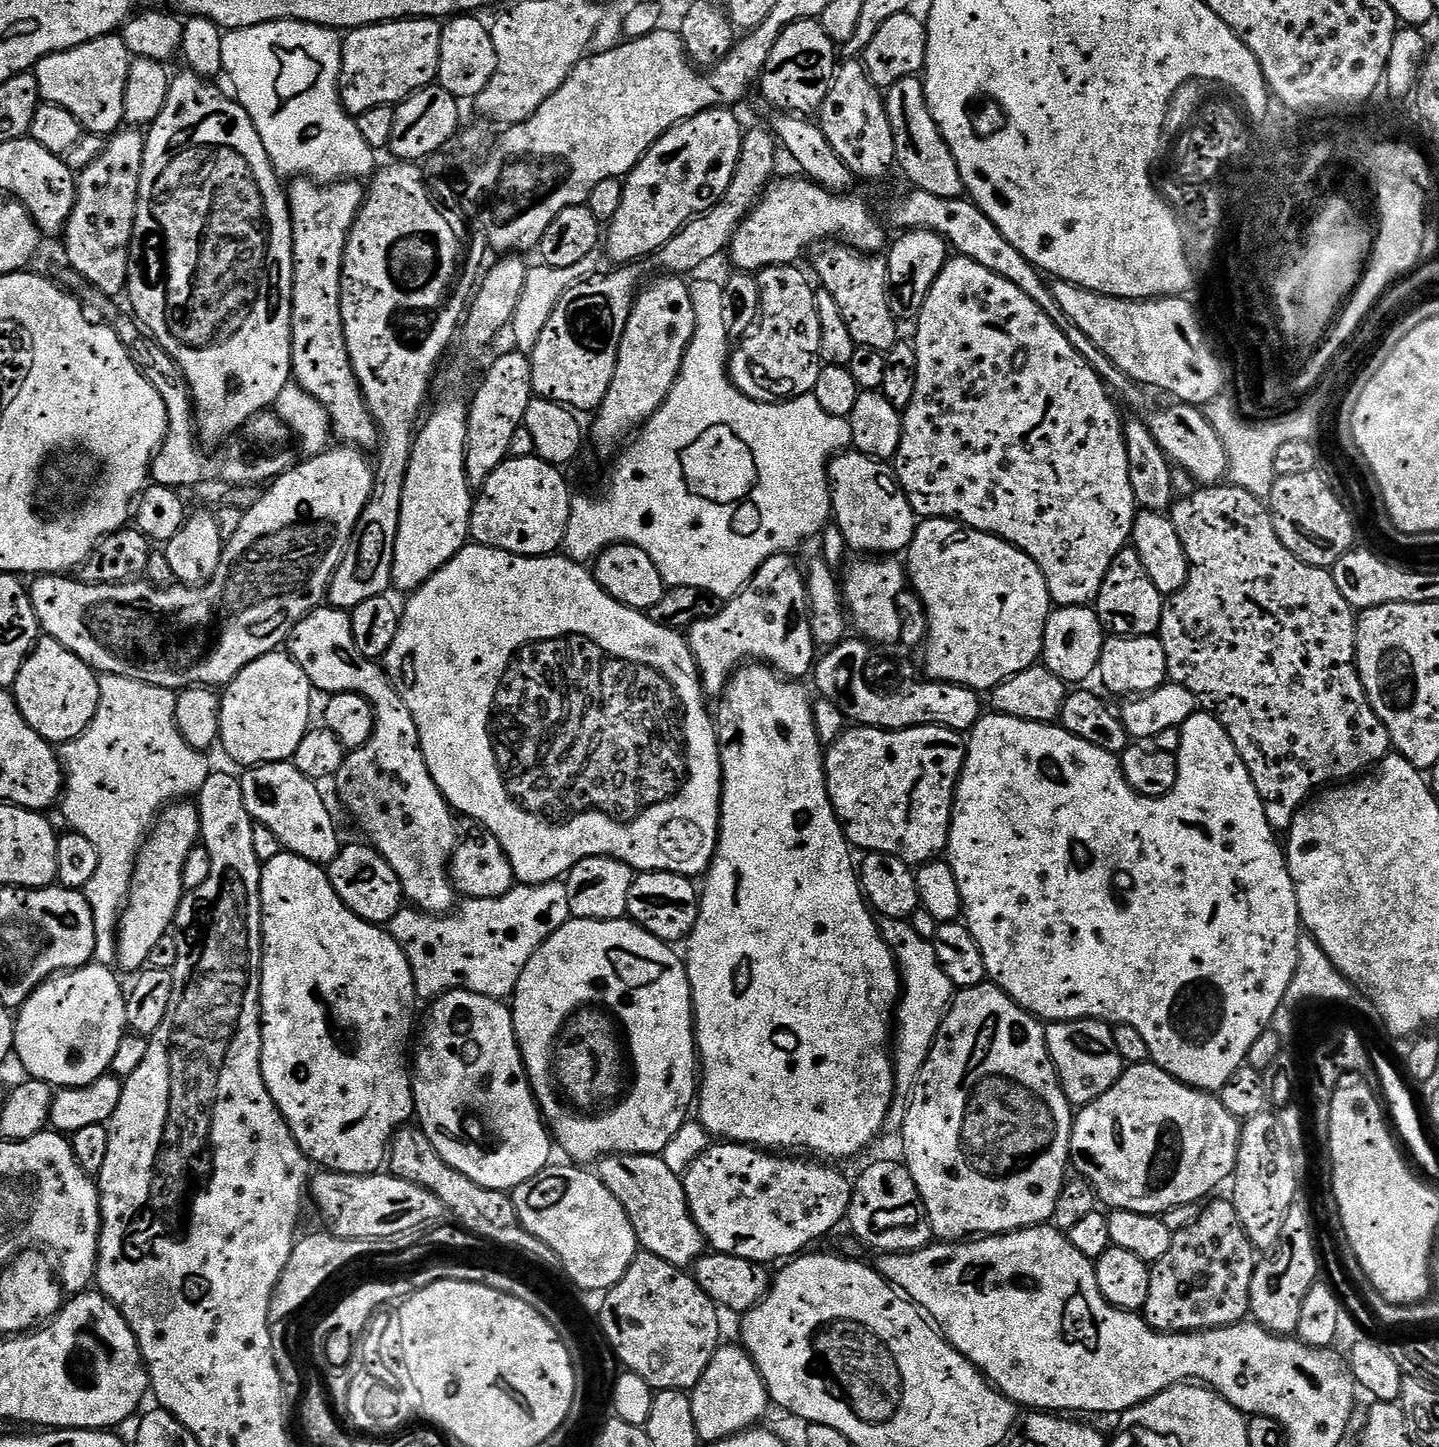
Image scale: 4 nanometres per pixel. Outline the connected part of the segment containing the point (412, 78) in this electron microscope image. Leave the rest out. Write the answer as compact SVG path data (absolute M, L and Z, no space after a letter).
M432 18L351 29L342 40L340 63L340 101L347 112L359 114L374 106L395 106L418 89L429 87L440 75L440 30L441 25Z

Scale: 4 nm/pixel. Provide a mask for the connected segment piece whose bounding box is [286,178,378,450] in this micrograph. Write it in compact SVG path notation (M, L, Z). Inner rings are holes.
M296 178L287 185L286 191L288 194L288 209L290 210L290 218L292 219L292 374L295 383L299 384L302 390L306 390L306 394L310 394L318 402L322 402L322 406L328 411L328 417L332 419L333 437L341 445L351 446L361 450L369 450L368 448L375 449L378 444L378 429L375 420L372 419L368 405L364 402L364 395L360 389L360 383L356 381L356 375L350 362L350 354L346 346L346 334L342 326L342 286L340 285L342 282L344 251L348 245L348 239L352 233L356 216L360 213L362 205L364 205L366 195L365 185L360 180L338 180L335 184L318 184L315 180Z

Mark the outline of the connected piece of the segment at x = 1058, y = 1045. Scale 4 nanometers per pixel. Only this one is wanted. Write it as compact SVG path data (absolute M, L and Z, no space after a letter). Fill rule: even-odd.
M1100 1018L1057 1020L1045 1027L1048 1053L1069 1104L1083 1106L1102 1098L1102 1094L1106 1094L1106 1090L1110 1090L1124 1073L1126 1065L1122 1054L1118 1054L1118 1046L1114 1046L1112 1030L1113 1025Z

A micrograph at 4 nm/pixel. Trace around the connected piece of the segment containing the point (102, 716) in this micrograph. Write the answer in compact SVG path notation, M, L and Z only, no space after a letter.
M107 674L101 675L99 682L98 710L90 726L78 738L59 745L58 755L66 777L62 789L62 805L64 804L64 816L68 819L67 827L82 834L82 838L90 838L100 859L98 870L94 870L94 878L90 878L90 882L86 882L82 890L94 914L94 960L97 964L112 966L118 960L116 929L120 927L120 915L128 903L128 891L136 869L136 855L148 839L148 833L152 831L152 825L156 823L162 809L173 802L195 797L214 768L213 765L208 765L208 760L204 757L207 755L201 749L191 748L184 740L180 727L176 724L177 693L173 689Z

